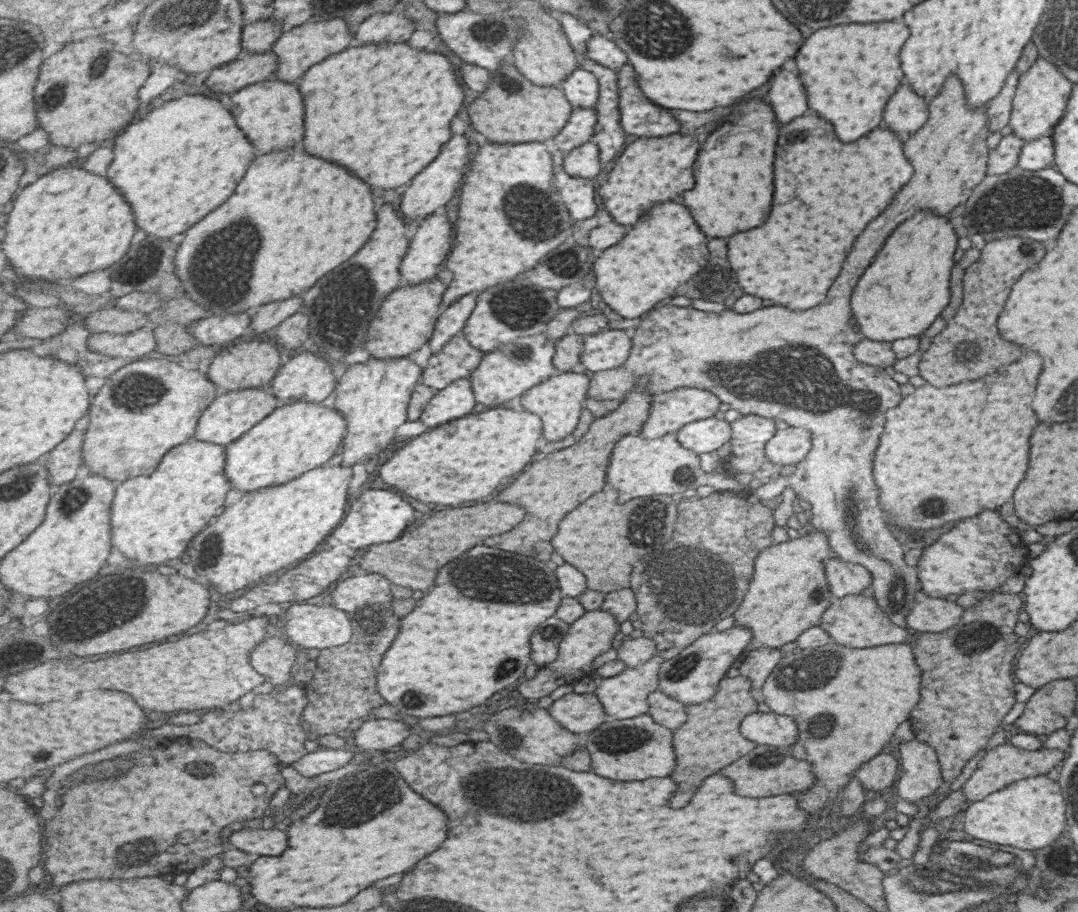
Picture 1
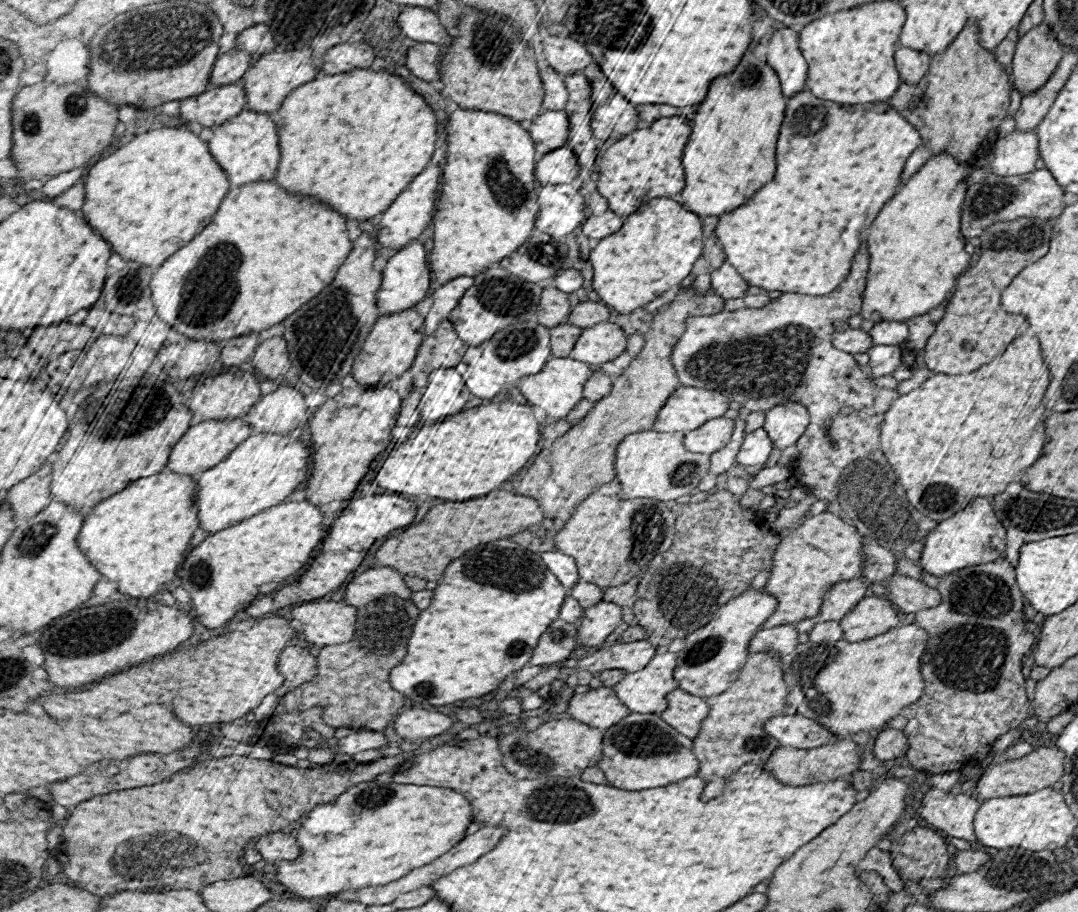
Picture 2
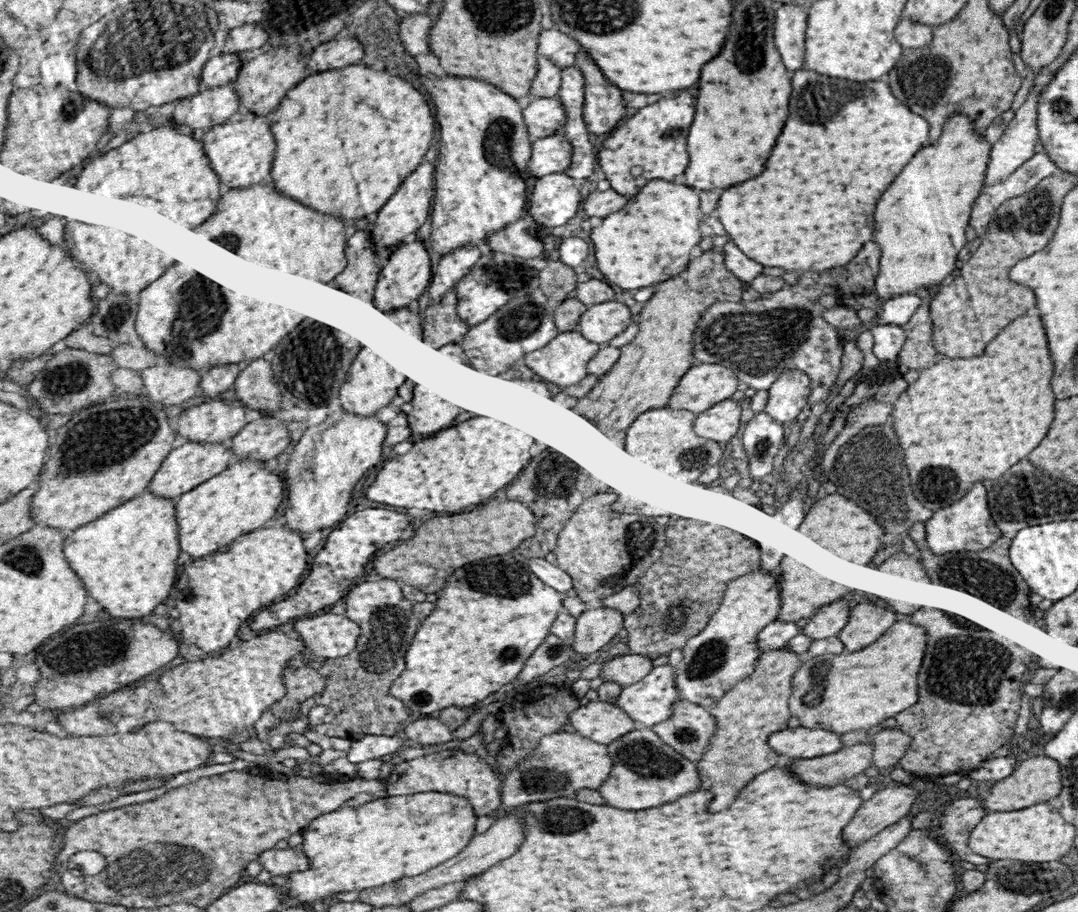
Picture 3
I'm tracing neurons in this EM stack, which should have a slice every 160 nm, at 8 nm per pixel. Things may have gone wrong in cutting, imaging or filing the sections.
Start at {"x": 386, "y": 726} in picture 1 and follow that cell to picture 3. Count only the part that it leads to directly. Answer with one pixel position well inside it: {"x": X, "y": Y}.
{"x": 425, "y": 732}

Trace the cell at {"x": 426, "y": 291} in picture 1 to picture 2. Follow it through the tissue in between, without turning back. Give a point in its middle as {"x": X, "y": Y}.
{"x": 392, "y": 349}

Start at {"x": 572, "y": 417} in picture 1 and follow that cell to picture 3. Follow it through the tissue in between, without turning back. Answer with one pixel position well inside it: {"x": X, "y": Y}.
{"x": 564, "y": 361}

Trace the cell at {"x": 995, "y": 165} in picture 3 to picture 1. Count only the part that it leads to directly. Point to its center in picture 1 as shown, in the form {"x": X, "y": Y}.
{"x": 1035, "y": 155}

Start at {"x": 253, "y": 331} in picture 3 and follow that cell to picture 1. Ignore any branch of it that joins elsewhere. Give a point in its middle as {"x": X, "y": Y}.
{"x": 296, "y": 218}

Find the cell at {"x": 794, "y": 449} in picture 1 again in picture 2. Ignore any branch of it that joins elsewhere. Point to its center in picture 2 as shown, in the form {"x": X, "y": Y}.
{"x": 784, "y": 425}

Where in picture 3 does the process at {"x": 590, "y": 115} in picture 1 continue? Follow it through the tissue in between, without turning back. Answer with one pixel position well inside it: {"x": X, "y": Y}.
{"x": 545, "y": 118}

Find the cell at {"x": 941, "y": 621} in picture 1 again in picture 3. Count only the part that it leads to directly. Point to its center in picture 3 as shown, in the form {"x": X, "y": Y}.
{"x": 907, "y": 573}

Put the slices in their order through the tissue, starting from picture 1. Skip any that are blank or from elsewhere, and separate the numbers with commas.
1, 2, 3

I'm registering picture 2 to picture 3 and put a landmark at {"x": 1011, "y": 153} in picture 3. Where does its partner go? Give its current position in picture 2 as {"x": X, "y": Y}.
{"x": 1005, "y": 166}

